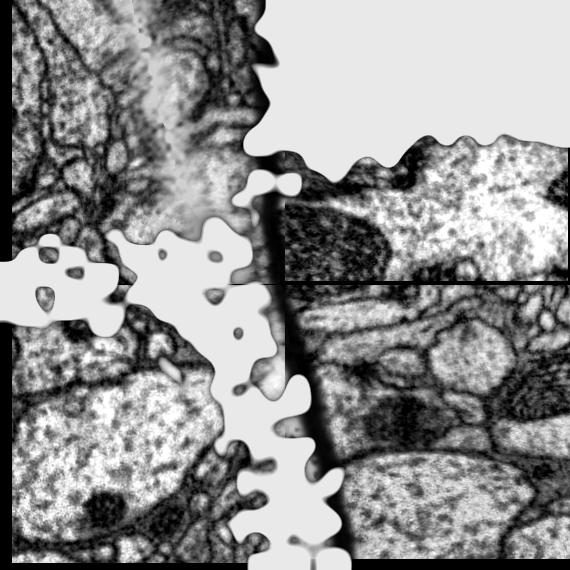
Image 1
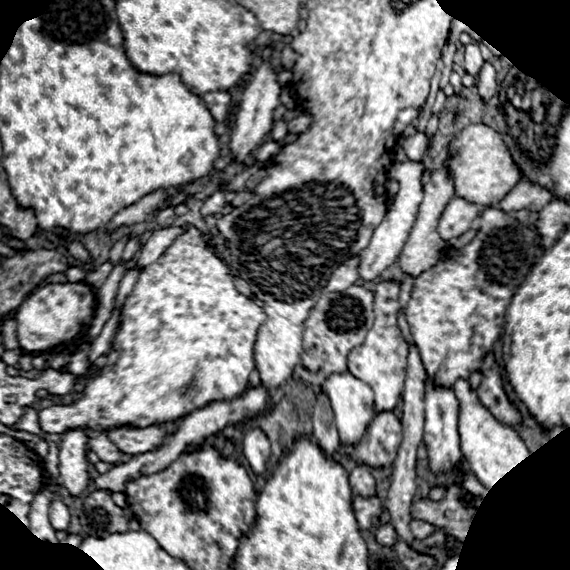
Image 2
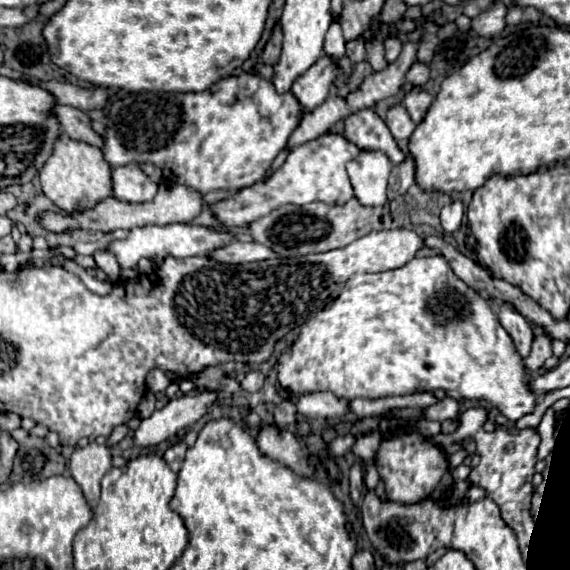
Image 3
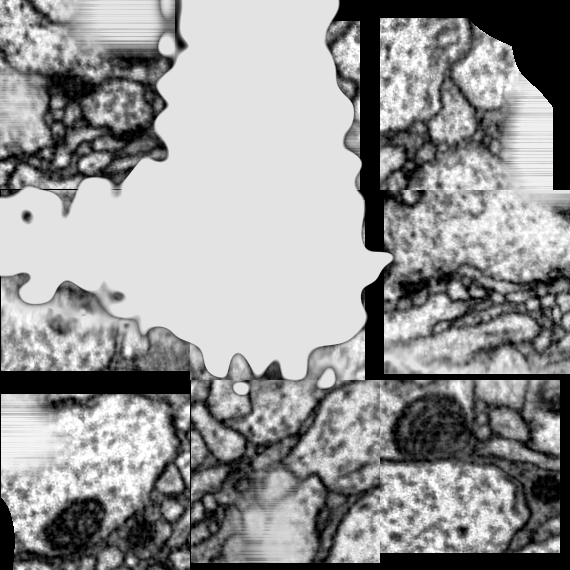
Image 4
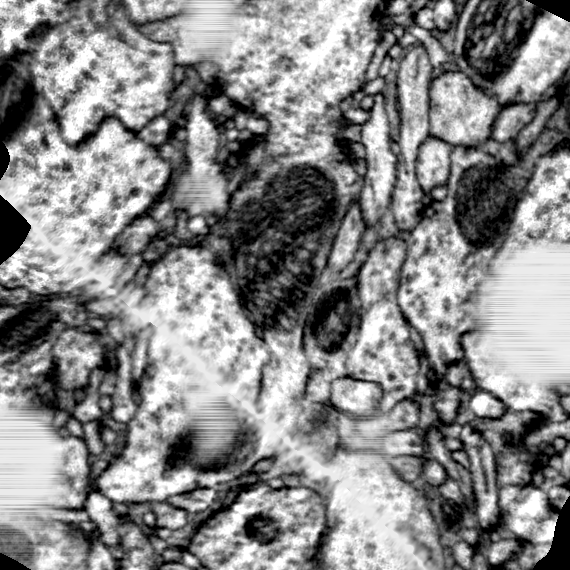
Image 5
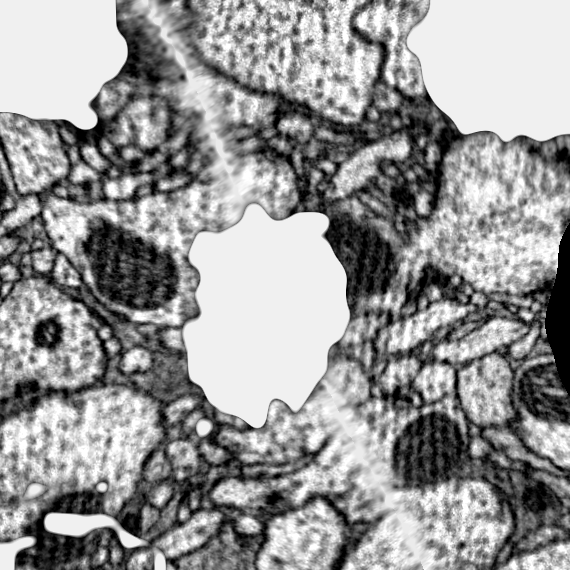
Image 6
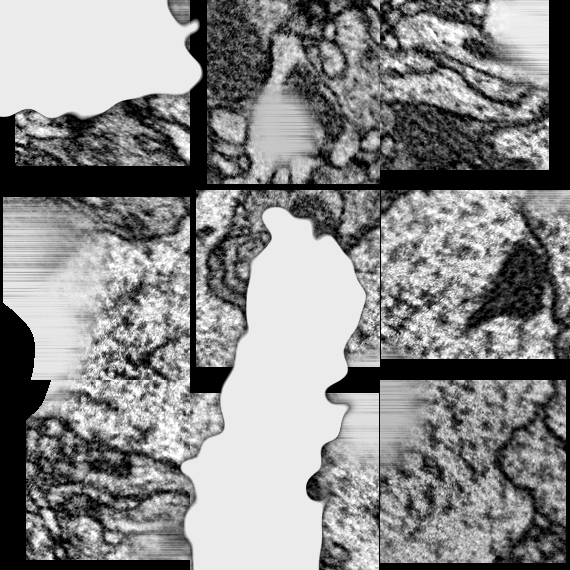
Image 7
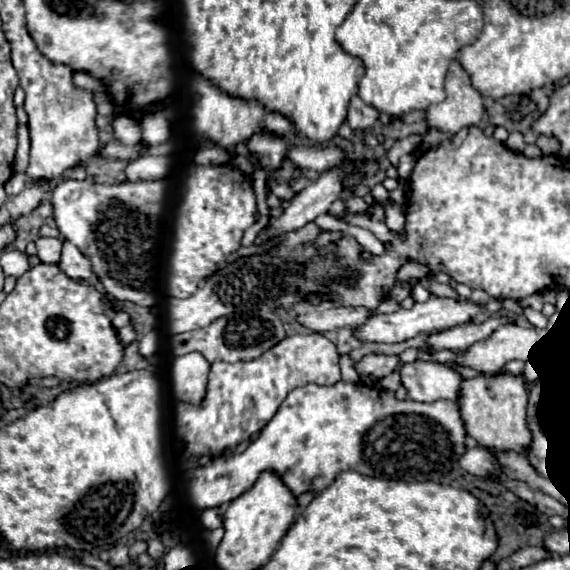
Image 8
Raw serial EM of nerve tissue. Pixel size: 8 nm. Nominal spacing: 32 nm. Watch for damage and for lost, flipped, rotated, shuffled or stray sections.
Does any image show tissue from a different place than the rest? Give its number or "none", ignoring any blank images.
7

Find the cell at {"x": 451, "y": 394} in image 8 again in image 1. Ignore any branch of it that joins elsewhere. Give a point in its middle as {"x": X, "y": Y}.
{"x": 406, "y": 363}

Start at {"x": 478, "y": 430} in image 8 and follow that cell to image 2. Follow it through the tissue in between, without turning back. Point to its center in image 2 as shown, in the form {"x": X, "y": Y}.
{"x": 480, "y": 165}

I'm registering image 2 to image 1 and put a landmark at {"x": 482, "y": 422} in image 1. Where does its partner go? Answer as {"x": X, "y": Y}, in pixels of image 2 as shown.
{"x": 541, "y": 200}

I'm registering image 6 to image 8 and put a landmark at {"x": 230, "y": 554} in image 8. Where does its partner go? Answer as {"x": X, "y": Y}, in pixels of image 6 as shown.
{"x": 279, "y": 562}

